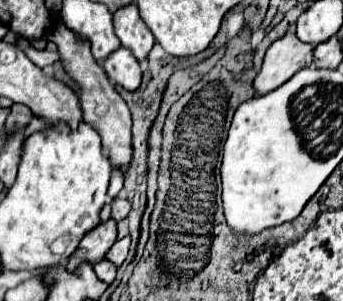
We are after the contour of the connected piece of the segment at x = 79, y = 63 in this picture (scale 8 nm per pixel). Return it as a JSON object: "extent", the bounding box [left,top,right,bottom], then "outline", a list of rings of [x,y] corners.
{"extent":[46,24,130,168],"outline":[[[56,24],[50,28],[50,32],[46,32],[46,38],[56,42],[58,46],[58,54],[60,54],[60,62],[66,70],[66,74],[80,86],[80,108],[84,114],[84,120],[94,124],[94,128],[100,132],[102,136],[102,144],[106,148],[106,154],[110,156],[112,166],[122,166],[126,168],[130,162],[130,110],[126,108],[126,102],[122,100],[122,96],[116,92],[114,84],[110,82],[110,78],[106,76],[104,68],[94,60],[94,56],[90,56],[90,44],[86,44],[86,40],[78,40],[78,36],[74,36],[74,32],[70,32],[70,28],[66,28],[64,24]]]}

